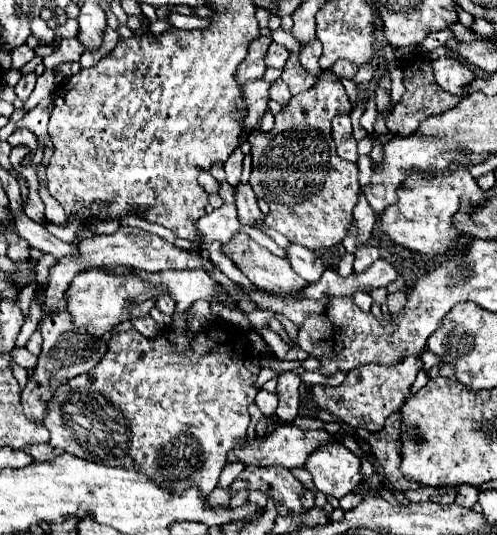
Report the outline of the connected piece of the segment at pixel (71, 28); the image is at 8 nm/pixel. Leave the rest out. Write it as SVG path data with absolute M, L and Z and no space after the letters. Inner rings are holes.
M68 19L64 25L58 25L54 31L56 31L56 37L60 37L60 39L74 37L78 33L78 23L76 23L76 19Z

